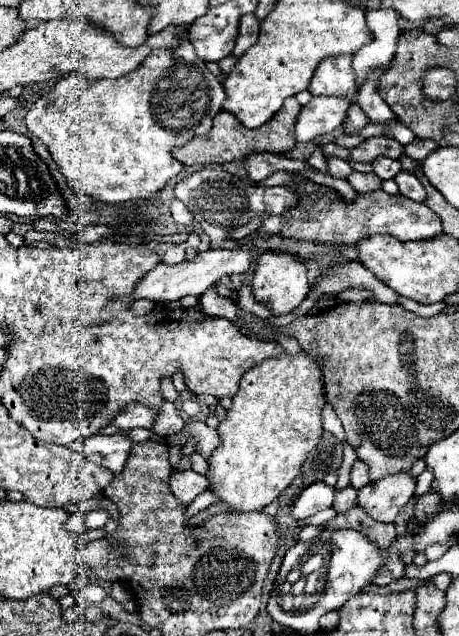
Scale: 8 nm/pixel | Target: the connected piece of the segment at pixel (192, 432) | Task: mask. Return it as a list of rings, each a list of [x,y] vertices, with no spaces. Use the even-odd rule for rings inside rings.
[[[188,422],[184,430],[172,438],[168,438],[168,444],[186,444],[188,440],[196,442],[196,452],[208,462],[214,448],[220,446],[220,436],[216,428],[206,426],[204,422]]]

